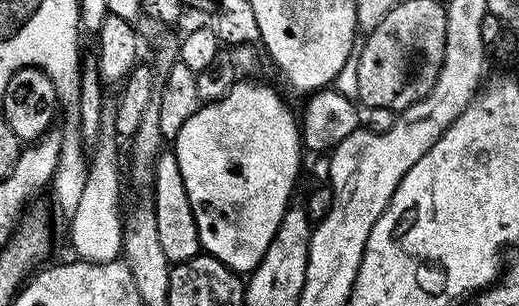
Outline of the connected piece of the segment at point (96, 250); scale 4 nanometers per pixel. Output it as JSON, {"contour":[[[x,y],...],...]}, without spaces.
{"contour":[[[104,110],[102,125],[98,135],[98,145],[94,147],[88,160],[87,174],[79,195],[76,194],[75,213],[68,220],[69,241],[82,262],[111,263],[122,256],[123,212],[121,213],[121,171],[119,169],[120,140],[116,133],[114,112]]]}

